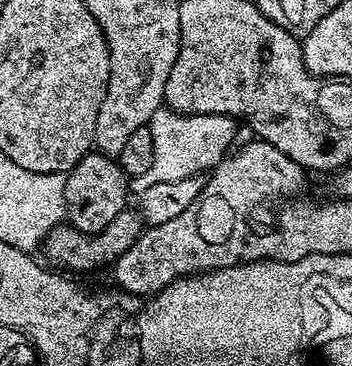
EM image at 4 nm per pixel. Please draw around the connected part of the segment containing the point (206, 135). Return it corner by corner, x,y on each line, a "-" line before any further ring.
162,106
152,115
148,128
153,134
153,165
138,179
141,189
158,186
158,182
182,182
182,178
207,173
229,155
230,149
237,143
238,124
231,116
187,116
175,112
173,108

